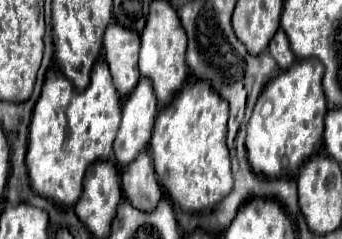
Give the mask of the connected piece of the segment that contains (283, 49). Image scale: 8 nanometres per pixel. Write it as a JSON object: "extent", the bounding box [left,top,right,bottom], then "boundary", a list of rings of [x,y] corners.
{"extent":[268,28,296,70],"boundary":[[[278,28],[278,32],[274,34],[274,40],[268,46],[268,54],[276,60],[280,70],[288,70],[292,66],[292,62],[296,60],[294,52],[290,48],[290,42],[286,40],[286,34],[282,32],[282,28]]]}

